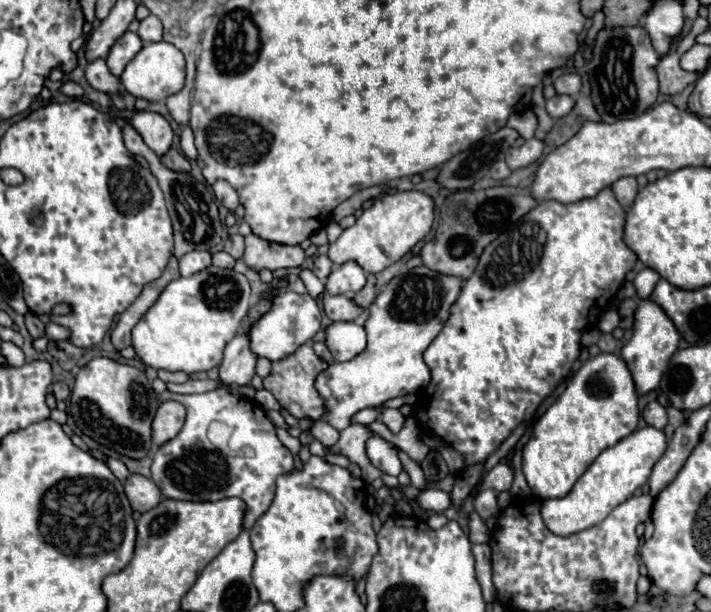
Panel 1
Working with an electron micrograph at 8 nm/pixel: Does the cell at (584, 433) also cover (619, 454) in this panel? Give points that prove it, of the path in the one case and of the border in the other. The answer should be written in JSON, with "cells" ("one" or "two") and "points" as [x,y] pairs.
{"cells":"two","points":[[572,490],[576,481],[588,470],[588,467],[592,465],[602,451],[617,445],[618,441],[628,437],[630,433],[633,433],[638,428]]}

